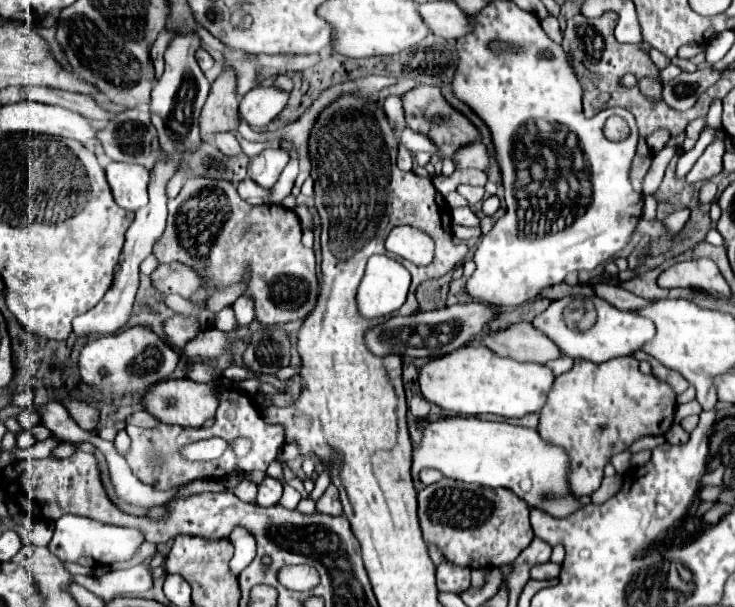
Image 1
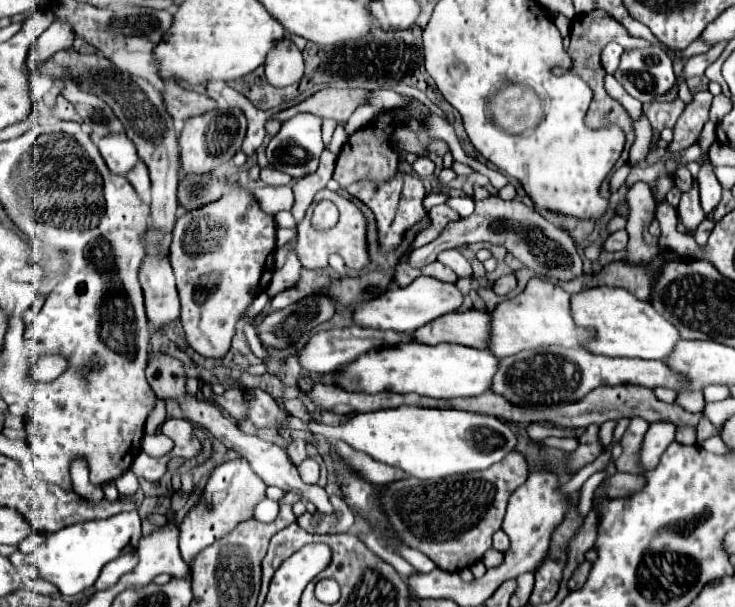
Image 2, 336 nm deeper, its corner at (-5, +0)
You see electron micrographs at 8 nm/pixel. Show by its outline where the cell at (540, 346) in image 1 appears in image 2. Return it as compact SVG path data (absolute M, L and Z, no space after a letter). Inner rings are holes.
M481 310L445 314L427 326L415 330L415 342L421 344L463 344L471 348L487 348L491 336L491 316Z

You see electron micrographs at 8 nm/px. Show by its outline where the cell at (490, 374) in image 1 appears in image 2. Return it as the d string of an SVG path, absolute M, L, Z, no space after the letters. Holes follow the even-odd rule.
M403 342L403 346L391 346L391 350L371 350L371 354L363 354L363 358L357 358L351 362L351 366L337 370L337 384L351 392L365 392L365 394L377 394L377 392L397 392L407 394L415 392L419 396L429 398L475 398L491 390L491 380L497 372L499 358L491 350L477 350L467 348L459 344L439 344L439 346L427 346L419 342Z

